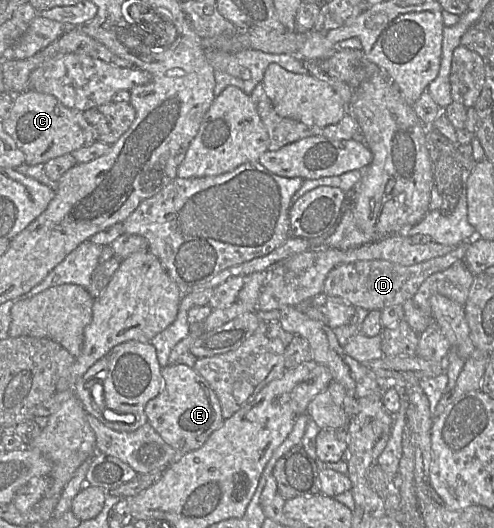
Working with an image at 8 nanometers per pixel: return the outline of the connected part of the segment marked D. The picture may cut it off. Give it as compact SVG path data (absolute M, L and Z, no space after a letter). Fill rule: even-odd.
M460 243L450 253L411 266L402 266L385 260L368 260L341 264L332 269L326 277L322 293L327 296L338 297L354 306L357 310L382 310L392 306L402 306L406 301L413 300L423 282L432 274L442 272L451 267L455 262L464 259L469 244Z

